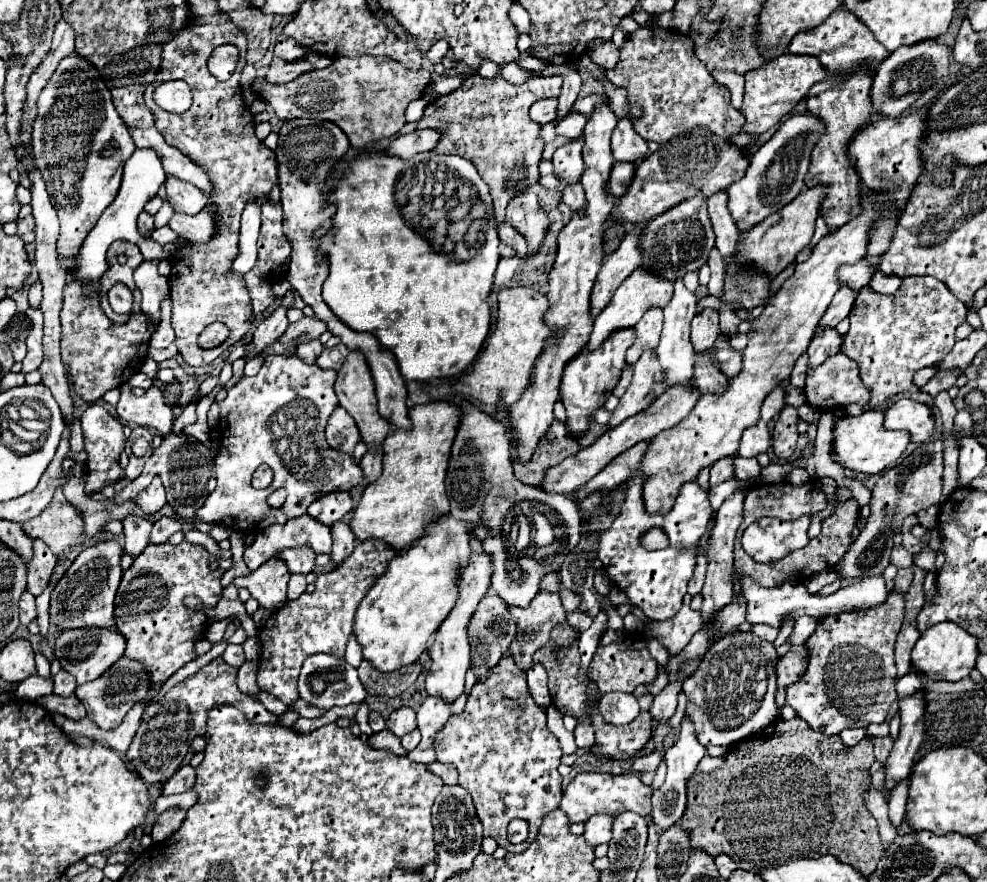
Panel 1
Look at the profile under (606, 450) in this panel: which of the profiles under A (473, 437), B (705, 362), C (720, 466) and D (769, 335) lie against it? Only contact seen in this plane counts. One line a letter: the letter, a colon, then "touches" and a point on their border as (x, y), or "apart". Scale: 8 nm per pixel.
A: touches (552, 492)
B: touches (697, 388)
C: apart
D: touches (679, 421)

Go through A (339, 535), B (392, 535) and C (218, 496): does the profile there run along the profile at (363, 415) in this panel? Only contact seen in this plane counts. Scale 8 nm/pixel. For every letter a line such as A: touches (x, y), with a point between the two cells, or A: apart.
A: apart
B: touches (384, 438)
C: touches (335, 391)

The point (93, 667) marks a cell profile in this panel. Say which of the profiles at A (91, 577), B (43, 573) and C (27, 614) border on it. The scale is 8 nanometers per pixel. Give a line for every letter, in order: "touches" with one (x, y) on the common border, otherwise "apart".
A: touches (88, 627)
B: apart
C: apart

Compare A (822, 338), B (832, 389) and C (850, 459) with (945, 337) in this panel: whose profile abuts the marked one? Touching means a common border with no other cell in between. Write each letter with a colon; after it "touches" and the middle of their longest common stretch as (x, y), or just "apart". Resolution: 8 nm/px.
A: touches (841, 343)
B: touches (859, 375)
C: touches (875, 408)

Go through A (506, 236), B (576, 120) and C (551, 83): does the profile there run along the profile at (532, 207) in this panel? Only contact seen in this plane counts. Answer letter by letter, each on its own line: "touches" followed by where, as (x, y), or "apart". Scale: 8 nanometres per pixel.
A: touches (520, 233)
B: apart
C: touches (512, 198)

